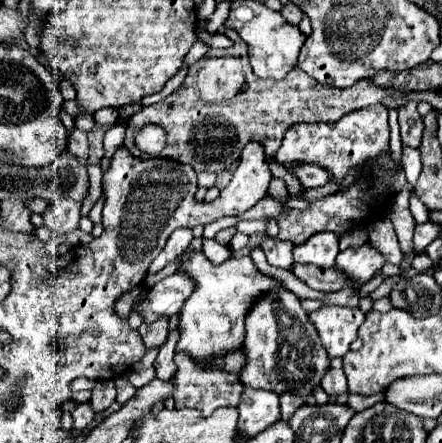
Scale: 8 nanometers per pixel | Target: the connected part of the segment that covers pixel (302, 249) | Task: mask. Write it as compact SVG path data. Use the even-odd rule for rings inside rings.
M316 233L306 243L294 247L296 263L312 263L318 267L332 267L338 255L338 237L332 233Z

